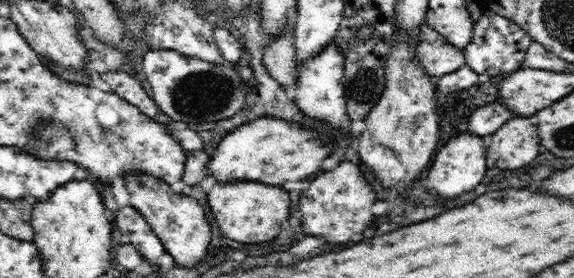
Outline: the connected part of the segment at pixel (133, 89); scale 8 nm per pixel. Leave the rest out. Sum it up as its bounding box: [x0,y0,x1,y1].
[100,69,160,118]

